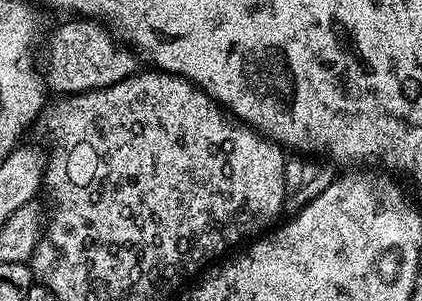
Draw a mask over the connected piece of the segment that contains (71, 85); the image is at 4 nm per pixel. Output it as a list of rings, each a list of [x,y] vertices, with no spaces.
[[[91,17],[76,22],[80,23],[62,24],[53,33],[52,40],[48,43],[46,83],[51,90],[53,87],[54,90],[60,91],[56,93],[61,96],[77,95],[83,91],[109,87],[118,81],[128,79],[130,76],[137,74],[137,56],[127,46],[125,46],[126,48],[119,47],[112,40],[113,32],[103,22]]]

